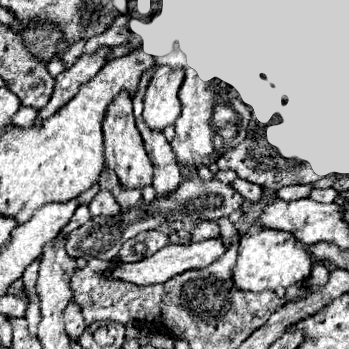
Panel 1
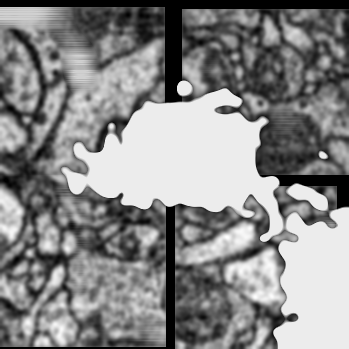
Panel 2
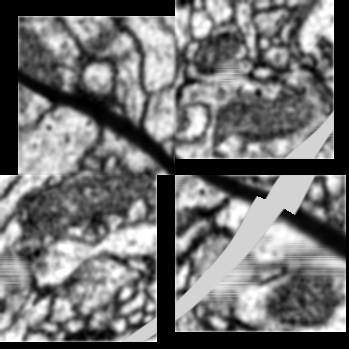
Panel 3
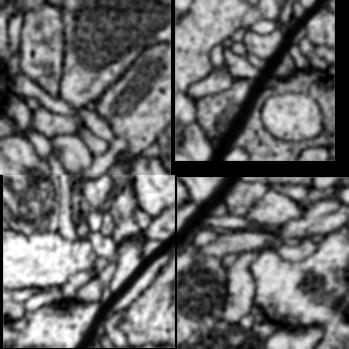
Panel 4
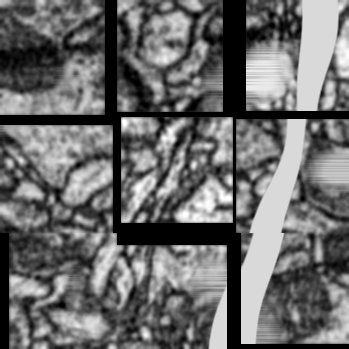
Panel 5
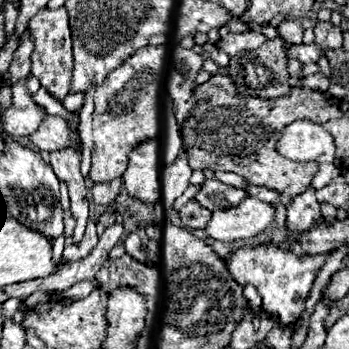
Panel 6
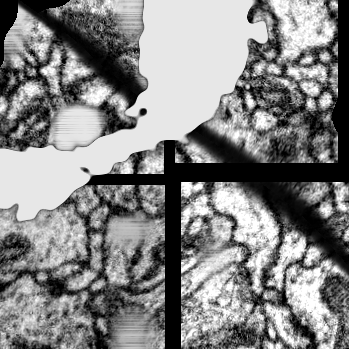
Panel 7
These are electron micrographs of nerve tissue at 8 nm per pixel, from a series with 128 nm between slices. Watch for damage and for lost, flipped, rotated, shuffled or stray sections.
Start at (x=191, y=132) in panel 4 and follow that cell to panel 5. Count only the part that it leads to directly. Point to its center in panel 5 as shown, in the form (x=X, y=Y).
(x=165, y=43)

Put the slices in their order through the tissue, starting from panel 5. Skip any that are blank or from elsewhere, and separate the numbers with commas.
5, 3, 1, 2, 6, 4, 7

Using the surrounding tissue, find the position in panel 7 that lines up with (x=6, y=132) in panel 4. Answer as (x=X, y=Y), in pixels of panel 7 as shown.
(x=5, y=100)

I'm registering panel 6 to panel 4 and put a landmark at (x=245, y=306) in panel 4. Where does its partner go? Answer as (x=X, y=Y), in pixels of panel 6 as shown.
(x=252, y=316)

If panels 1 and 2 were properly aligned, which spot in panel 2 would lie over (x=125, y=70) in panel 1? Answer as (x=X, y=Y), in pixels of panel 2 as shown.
(x=116, y=72)

